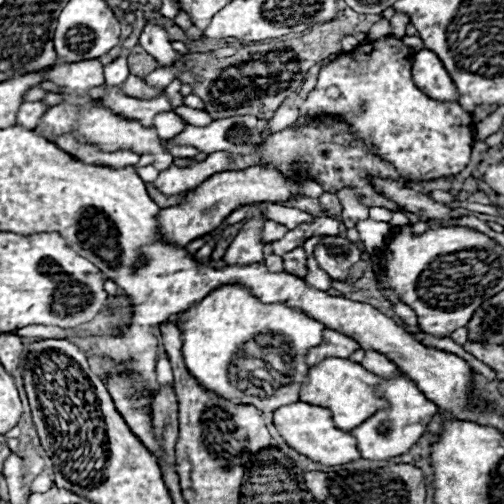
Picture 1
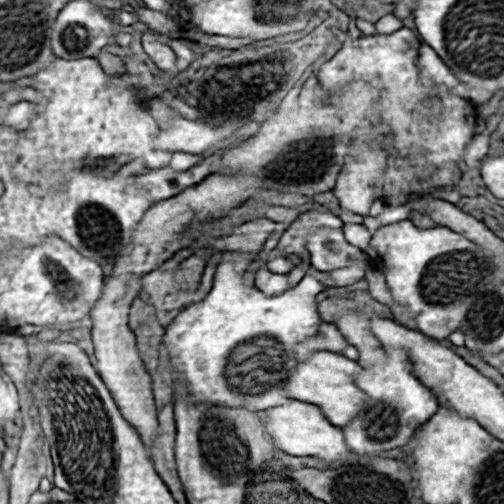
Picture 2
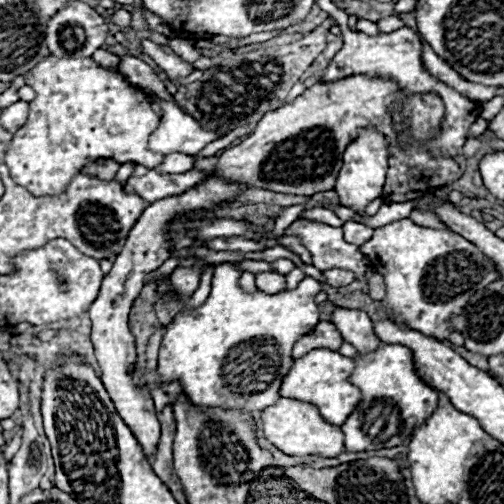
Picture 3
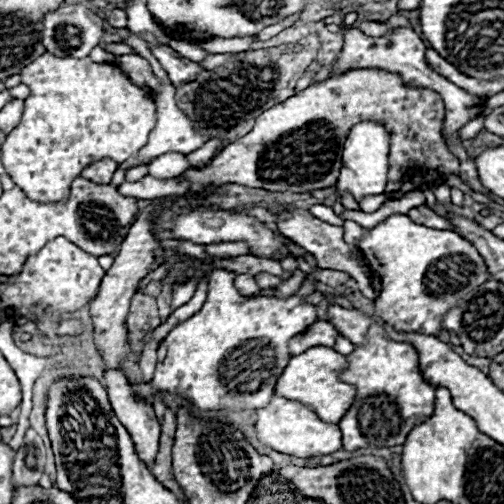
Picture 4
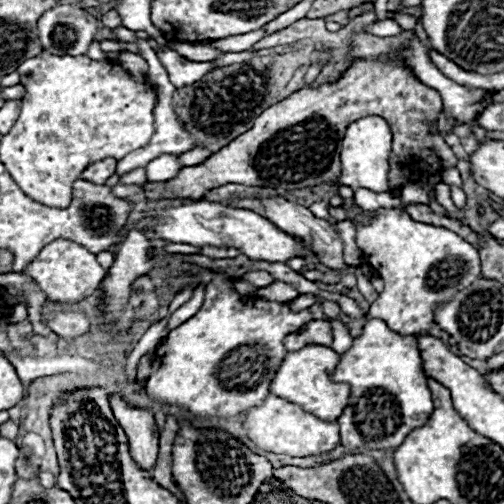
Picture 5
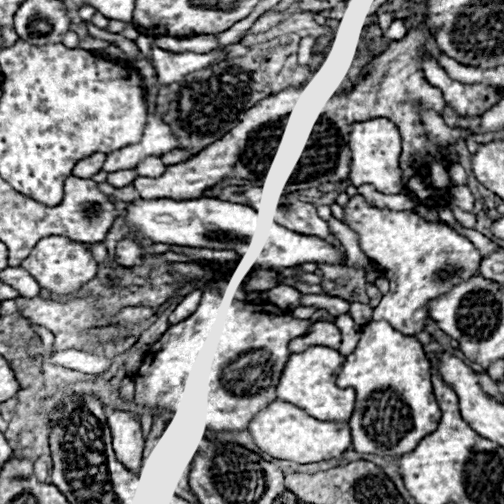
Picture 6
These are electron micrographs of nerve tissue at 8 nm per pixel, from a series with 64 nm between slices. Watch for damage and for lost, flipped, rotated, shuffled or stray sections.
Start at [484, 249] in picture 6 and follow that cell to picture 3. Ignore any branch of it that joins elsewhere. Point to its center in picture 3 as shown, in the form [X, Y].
[422, 218]

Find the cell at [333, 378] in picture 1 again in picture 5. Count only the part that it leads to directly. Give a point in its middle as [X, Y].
[304, 378]

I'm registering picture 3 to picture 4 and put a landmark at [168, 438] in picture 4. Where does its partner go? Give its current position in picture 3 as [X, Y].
[168, 438]

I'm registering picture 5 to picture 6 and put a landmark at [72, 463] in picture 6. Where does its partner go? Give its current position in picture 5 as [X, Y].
[82, 468]

